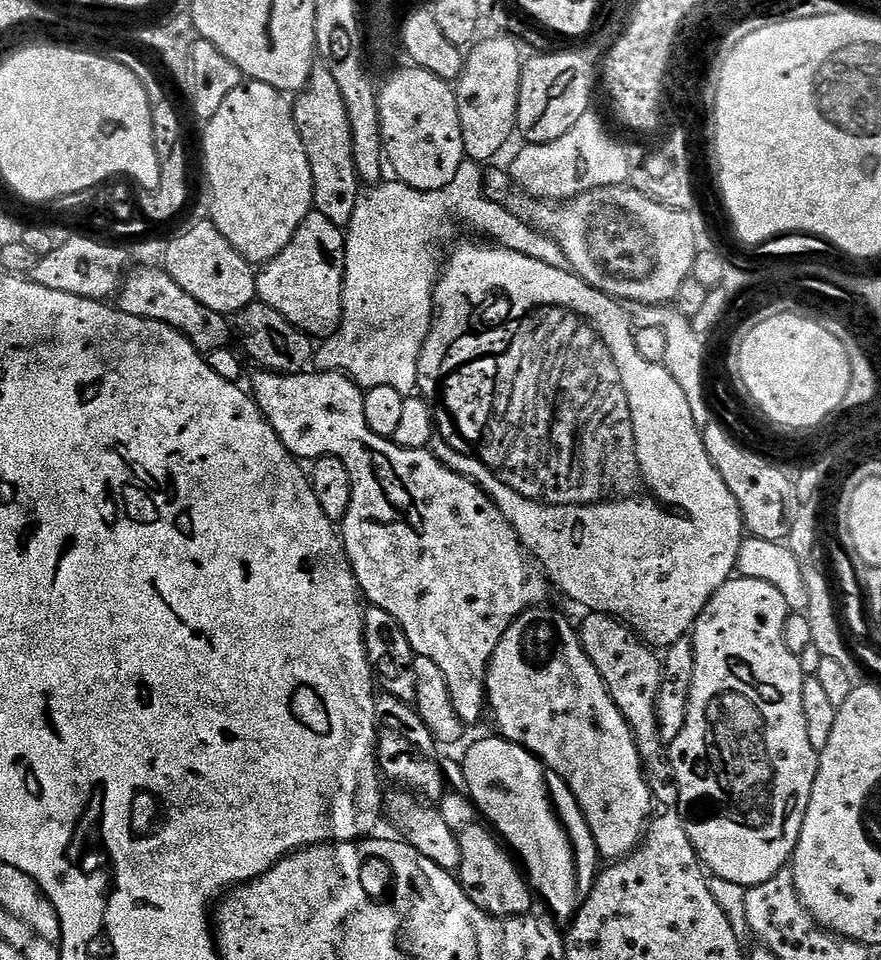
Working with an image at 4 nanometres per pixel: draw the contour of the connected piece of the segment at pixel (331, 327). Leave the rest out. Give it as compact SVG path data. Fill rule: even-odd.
M311 211L298 226L290 246L282 250L267 264L256 272L256 295L259 303L270 306L286 318L298 331L305 332L310 338L327 338L340 329L340 320L344 316L344 275L346 274L346 246L344 245L345 229L334 226L326 214Z

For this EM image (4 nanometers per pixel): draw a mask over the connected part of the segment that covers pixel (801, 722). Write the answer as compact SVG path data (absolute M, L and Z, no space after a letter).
M733 578L727 580L712 595L690 633L694 646L694 682L690 686L686 726L682 734L678 734L678 738L670 744L670 761L680 797L681 814L686 824L686 834L690 834L690 842L700 854L700 863L712 876L737 883L746 889L774 878L789 867L798 846L798 838L802 834L802 824L810 806L810 794L814 790L814 778L820 765L819 751L814 742L810 742L810 733L806 730L806 710L802 704L802 686L806 673L799 658L792 653L791 646L784 641L784 627L788 624L788 618L790 611L786 600L770 582Z

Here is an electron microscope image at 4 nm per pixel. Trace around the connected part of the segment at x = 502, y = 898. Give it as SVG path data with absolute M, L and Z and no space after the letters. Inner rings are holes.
M483 823L480 824L468 824L458 832L462 850L462 862L458 869L460 885L482 911L492 916L529 915L533 911L534 892L521 865L513 859L509 849Z

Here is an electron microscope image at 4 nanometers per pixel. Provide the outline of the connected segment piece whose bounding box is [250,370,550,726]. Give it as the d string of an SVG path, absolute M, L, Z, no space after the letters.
M271 370L256 371L260 372L256 372L252 376L250 395L270 422L270 426L274 426L278 438L282 438L288 453L301 462L315 462L324 456L333 456L342 462L342 466L346 466L346 470L350 470L352 497L350 498L350 510L342 521L342 539L348 561L352 563L356 580L360 584L363 599L373 608L386 610L386 614L390 614L390 618L394 618L394 622L398 622L398 626L402 626L402 630L416 655L430 658L430 662L434 662L434 666L438 666L438 670L442 670L442 678L446 678L446 686L450 690L450 702L454 702L454 714L458 714L458 718L462 718L465 726L478 723L483 716L485 719L488 691L484 683L488 677L490 658L494 654L494 650L498 650L498 642L502 642L502 634L506 634L509 626L523 612L543 605L547 601L544 599L548 596L548 588L550 589L549 581L545 579L541 569L534 563L533 557L521 544L518 534L512 528L512 523L505 518L499 506L476 483L447 468L436 457L435 452L428 448L399 448L389 437L374 434L374 430L370 430L370 426L366 426L364 392L359 384L349 380L344 373L321 372L319 370L305 370L295 374Z

